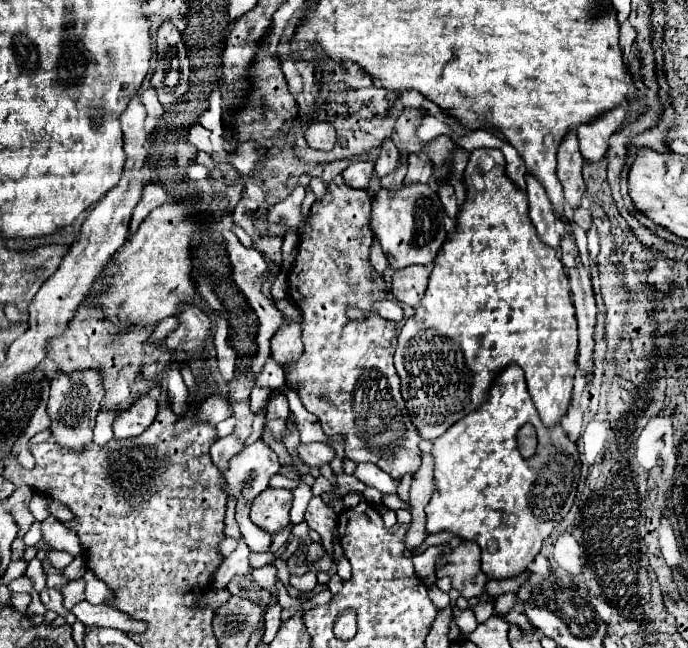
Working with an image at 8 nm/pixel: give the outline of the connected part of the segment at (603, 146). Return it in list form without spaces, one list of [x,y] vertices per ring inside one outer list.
[[[619,105],[619,107],[613,107],[611,111],[605,111],[591,123],[577,127],[579,149],[587,161],[601,161],[605,157],[609,147],[609,137],[619,127],[623,127],[625,115],[627,115],[625,105]]]

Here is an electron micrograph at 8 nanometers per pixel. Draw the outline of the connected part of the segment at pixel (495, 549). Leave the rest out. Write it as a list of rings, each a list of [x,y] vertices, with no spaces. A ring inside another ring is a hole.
[[[507,365],[495,377],[485,403],[437,437],[431,455],[435,461],[435,493],[425,509],[427,531],[451,531],[461,539],[475,541],[483,551],[481,569],[489,579],[507,579],[527,571],[529,563],[533,563],[539,553],[543,539],[547,539],[563,515],[569,513],[581,471],[577,445],[567,437],[563,427],[555,425],[549,429],[541,423],[519,365]],[[525,423],[531,423],[537,429],[537,451],[529,459],[521,457],[517,449],[517,431]]]

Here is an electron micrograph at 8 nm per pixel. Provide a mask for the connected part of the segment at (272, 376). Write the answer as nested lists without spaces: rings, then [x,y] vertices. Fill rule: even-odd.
[[[269,357],[267,363],[265,363],[265,367],[263,367],[263,371],[261,371],[261,375],[257,375],[255,381],[257,381],[259,385],[277,389],[277,387],[281,387],[281,385],[285,383],[285,373],[283,373],[283,369]]]

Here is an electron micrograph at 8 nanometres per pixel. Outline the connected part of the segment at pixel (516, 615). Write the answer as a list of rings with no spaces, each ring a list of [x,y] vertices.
[[[509,611],[509,613],[505,613],[505,615],[501,615],[505,621],[509,621],[509,623],[517,623],[523,631],[531,631],[533,627],[531,627],[531,623],[527,621],[527,617],[523,615],[523,613],[519,613],[519,611]]]

